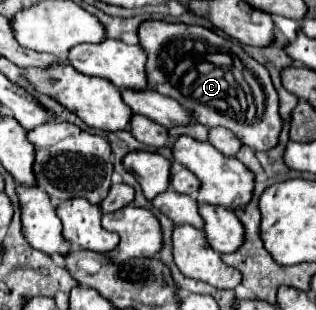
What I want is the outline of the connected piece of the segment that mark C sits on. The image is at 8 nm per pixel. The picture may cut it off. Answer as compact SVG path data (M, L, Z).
M144 21L140 25L138 37L140 45L148 53L148 81L152 81L152 89L180 101L180 105L184 105L198 123L206 127L230 129L236 137L240 137L240 141L244 141L244 145L252 147L254 151L270 151L278 145L284 125L278 113L278 93L272 85L268 69L252 59L240 45L216 35L208 27L166 21Z

